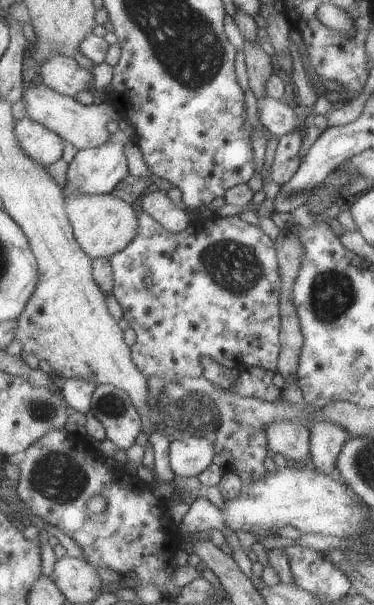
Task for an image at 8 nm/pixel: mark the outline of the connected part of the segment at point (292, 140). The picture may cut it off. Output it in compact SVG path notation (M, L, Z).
M303 128L299 130L293 130L287 135L281 136L275 150L274 160L271 166L270 176L279 185L286 184L294 175L299 171L303 158L299 159L299 149L301 149L301 143L303 143Z

